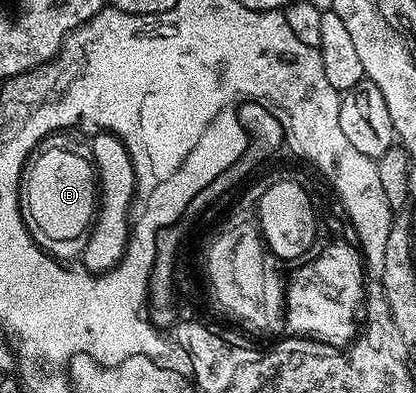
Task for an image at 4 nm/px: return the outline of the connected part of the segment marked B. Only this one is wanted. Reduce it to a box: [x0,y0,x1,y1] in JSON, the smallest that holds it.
[19,136,97,259]

